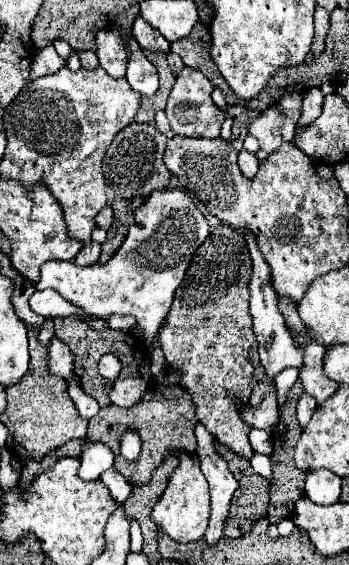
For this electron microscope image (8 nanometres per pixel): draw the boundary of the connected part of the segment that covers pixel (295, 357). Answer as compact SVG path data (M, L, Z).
M244 230L244 238L248 242L248 250L250 250L250 258L252 258L252 278L248 284L250 290L250 316L252 316L252 328L258 340L258 352L260 352L260 362L266 368L266 376L268 380L274 384L274 378L290 366L300 366L302 364L302 356L300 350L294 346L294 340L284 324L284 316L278 310L278 294L270 282L270 266L266 262L266 258L262 256L256 236L250 230Z

